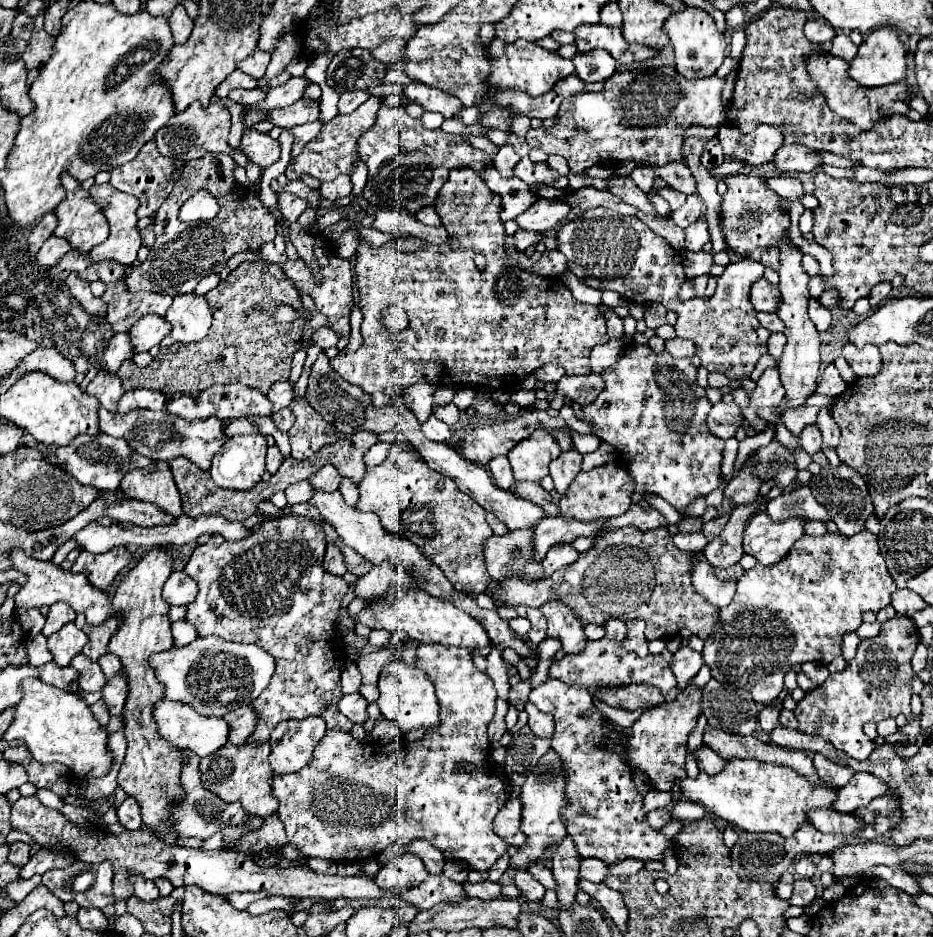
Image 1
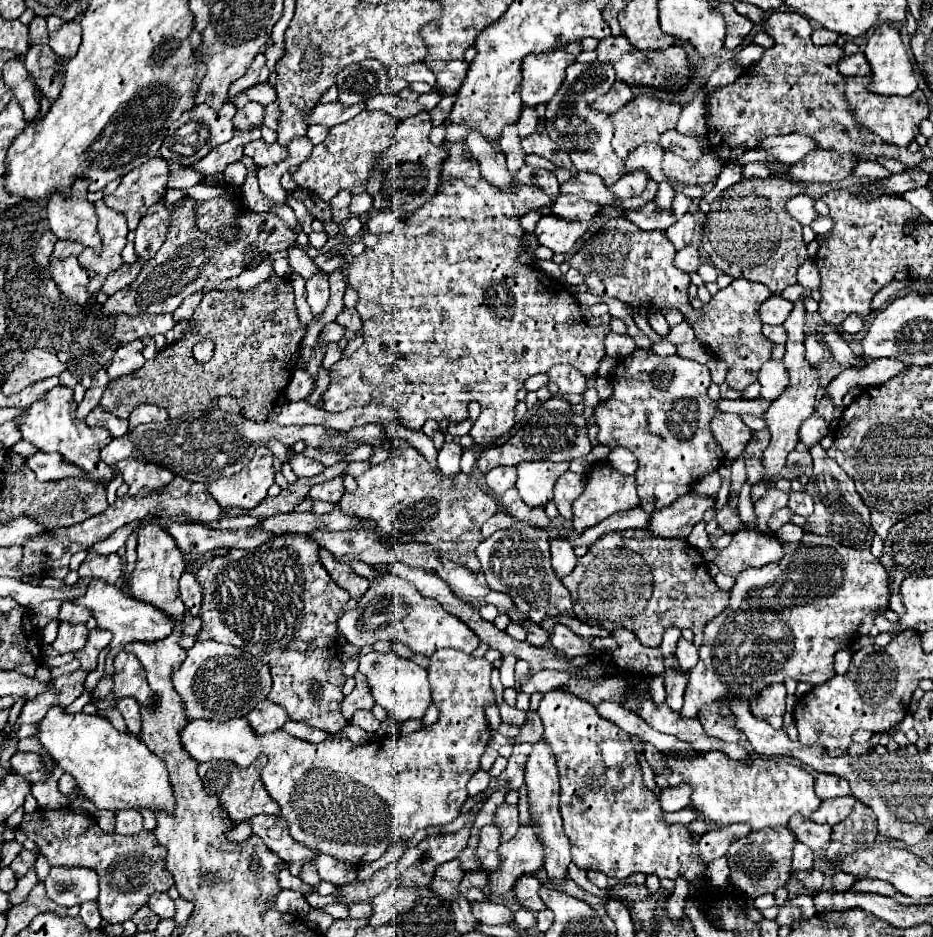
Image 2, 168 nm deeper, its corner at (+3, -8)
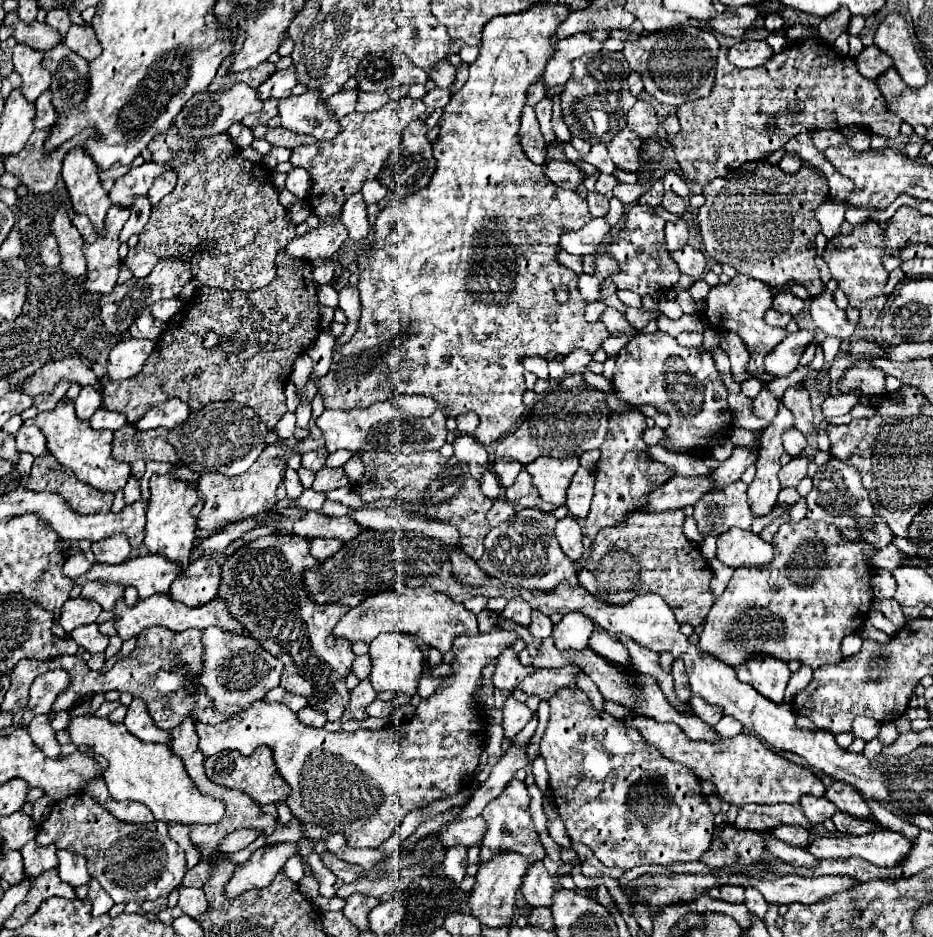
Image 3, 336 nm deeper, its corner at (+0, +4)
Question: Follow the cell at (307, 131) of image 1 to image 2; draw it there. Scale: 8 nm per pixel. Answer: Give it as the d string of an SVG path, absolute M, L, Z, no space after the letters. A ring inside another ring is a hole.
M310 126L308 132L306 132L306 138L316 146L316 144L320 144L326 138L326 134L328 134L328 128L324 128L324 126Z

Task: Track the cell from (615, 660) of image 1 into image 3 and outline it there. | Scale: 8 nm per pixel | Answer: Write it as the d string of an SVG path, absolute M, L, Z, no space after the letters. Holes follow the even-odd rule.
M507 648L497 656L497 664L495 664L495 672L493 672L495 688L515 690L515 684L519 684L519 680L523 680L523 676L531 674L533 670L535 670L533 666L521 666L517 652Z

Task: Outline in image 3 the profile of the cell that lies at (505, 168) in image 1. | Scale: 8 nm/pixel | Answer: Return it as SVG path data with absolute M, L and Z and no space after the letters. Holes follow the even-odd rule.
M529 104L523 108L519 136L521 136L521 144L523 144L527 158L535 164L543 164L543 160L547 158L547 144L541 136L541 130L539 130L539 124L535 118L535 110Z

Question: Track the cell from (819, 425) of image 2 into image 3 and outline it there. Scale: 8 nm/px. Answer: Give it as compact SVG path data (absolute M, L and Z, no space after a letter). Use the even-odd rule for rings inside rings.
M835 394L835 396L827 396L823 406L821 406L821 416L825 418L833 418L833 416L843 416L847 412L851 412L851 408L859 404L859 396L857 394Z

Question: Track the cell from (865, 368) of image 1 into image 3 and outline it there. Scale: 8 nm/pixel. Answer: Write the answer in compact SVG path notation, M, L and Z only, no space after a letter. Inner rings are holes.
M827 288L811 298L811 308L809 308L813 322L819 330L823 330L829 336L839 336L843 340L853 336L855 326L847 320L845 312L841 308L837 308L835 300L833 300L833 292L829 292Z

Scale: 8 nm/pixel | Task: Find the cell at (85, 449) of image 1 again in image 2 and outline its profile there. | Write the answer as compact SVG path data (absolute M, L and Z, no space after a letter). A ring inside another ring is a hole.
M38 452L32 458L28 458L26 464L34 470L34 474L40 482L62 480L62 478L84 478L84 480L88 478L88 474L82 468L78 468L76 464L70 464L60 454Z

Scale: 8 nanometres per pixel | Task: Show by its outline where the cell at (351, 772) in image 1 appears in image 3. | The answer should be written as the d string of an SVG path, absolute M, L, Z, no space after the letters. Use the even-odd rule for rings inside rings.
M495 626L487 634L459 636L451 651L457 654L453 662L453 676L443 678L445 686L439 688L431 698L421 700L417 714L403 724L387 724L381 730L357 730L357 732L327 732L305 724L299 724L297 716L283 704L255 702L251 708L237 712L223 724L195 724L199 736L199 748L205 756L213 756L221 750L239 750L249 756L258 746L271 746L277 768L285 782L291 786L287 806L299 820L311 820L311 824L323 824L331 832L351 832L347 842L355 848L379 848L395 828L403 822L405 814L423 808L445 794L457 794L471 780L479 766L479 756L485 748L487 720L477 704L475 688L481 680L481 670L499 656L509 644L515 644L519 636L515 632Z

